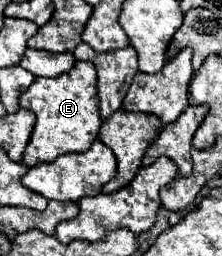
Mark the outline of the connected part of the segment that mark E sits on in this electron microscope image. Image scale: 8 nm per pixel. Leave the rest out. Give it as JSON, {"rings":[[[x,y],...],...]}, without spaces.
{"rings":[[[75,62],[75,66],[57,78],[35,78],[27,92],[21,94],[19,106],[33,110],[37,116],[31,140],[25,148],[23,162],[35,166],[51,162],[67,152],[85,152],[97,140],[101,128],[97,72],[91,62]]]}

